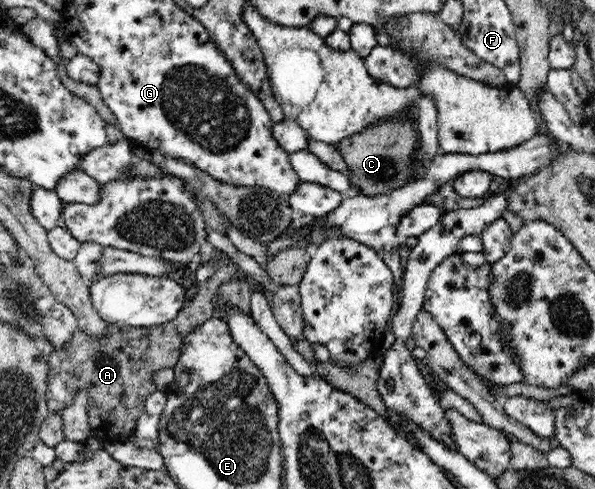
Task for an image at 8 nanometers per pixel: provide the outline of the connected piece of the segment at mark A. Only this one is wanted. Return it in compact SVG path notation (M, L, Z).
M235 263L220 266L178 315L162 325L139 328L109 324L103 337L75 332L65 348L56 349L47 357L50 366L46 392L49 411L58 413L68 407L76 391L85 389L91 437L104 445L128 440L135 431L138 418L144 413L145 401L157 390L153 375L177 364L185 337L197 325L212 318L216 291L224 283L239 276L242 274Z

